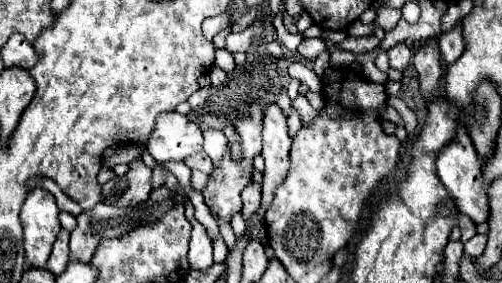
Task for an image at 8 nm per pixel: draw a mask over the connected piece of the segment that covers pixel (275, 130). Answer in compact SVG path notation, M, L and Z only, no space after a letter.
M273 103L265 111L265 127L263 127L263 159L265 159L265 171L263 171L263 201L261 209L257 211L255 219L261 219L265 209L271 205L275 187L285 179L287 167L289 167L289 127L287 127L287 115Z

